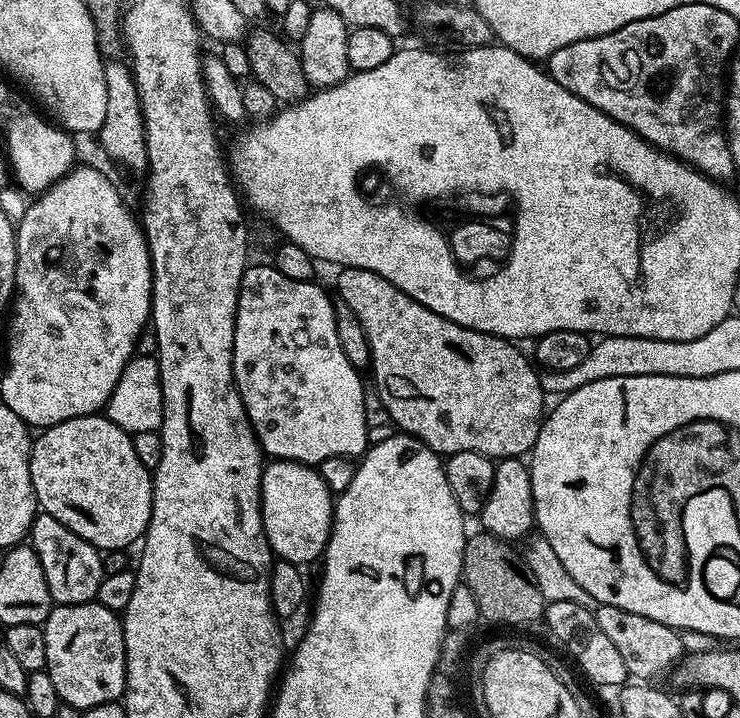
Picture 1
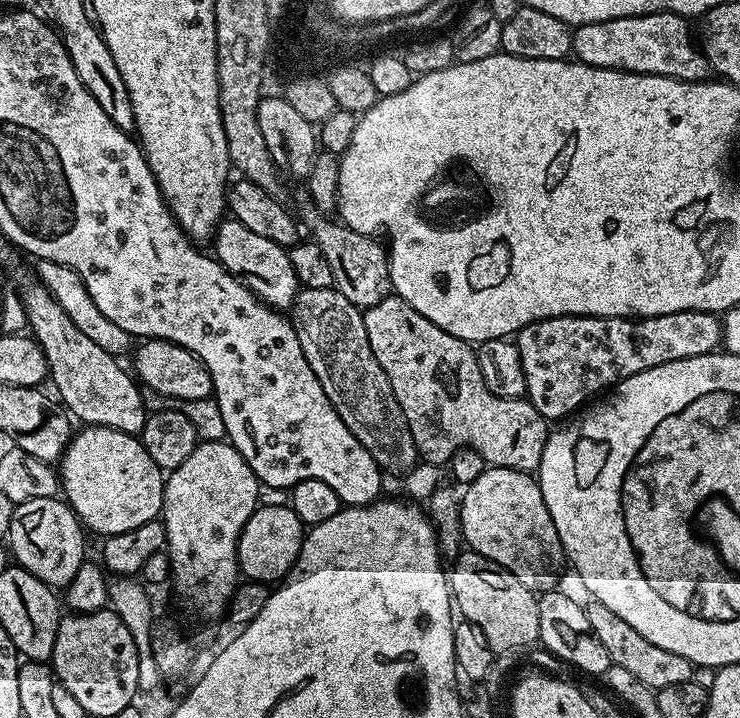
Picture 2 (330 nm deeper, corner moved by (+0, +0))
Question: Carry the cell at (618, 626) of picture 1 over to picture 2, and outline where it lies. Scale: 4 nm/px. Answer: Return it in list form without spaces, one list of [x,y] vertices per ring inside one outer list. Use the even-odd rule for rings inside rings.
[[[589,599],[586,604],[586,618],[590,622],[590,630],[598,642],[602,642],[602,647],[606,649],[606,654],[610,654],[613,664],[622,666],[622,670],[634,674],[638,682],[642,682],[648,688],[659,690],[666,686],[675,686],[677,682],[686,682],[693,679],[694,665],[682,654],[674,654],[671,650],[662,650],[662,646],[654,646],[654,642],[642,638],[630,622],[625,622],[623,618],[618,618],[614,610],[602,606],[602,602]]]

